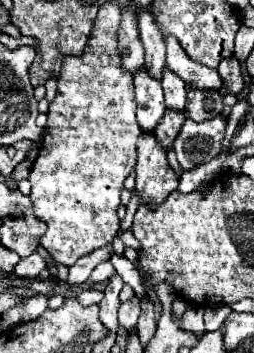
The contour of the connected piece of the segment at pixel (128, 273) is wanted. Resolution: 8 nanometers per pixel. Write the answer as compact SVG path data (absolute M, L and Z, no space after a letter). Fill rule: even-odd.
M113 253L109 261L113 263L113 267L115 267L117 273L121 275L121 279L123 279L125 283L129 283L129 285L135 289L137 295L147 295L145 287L141 287L141 275L137 275L135 265L133 265L125 255L117 255L117 253Z

